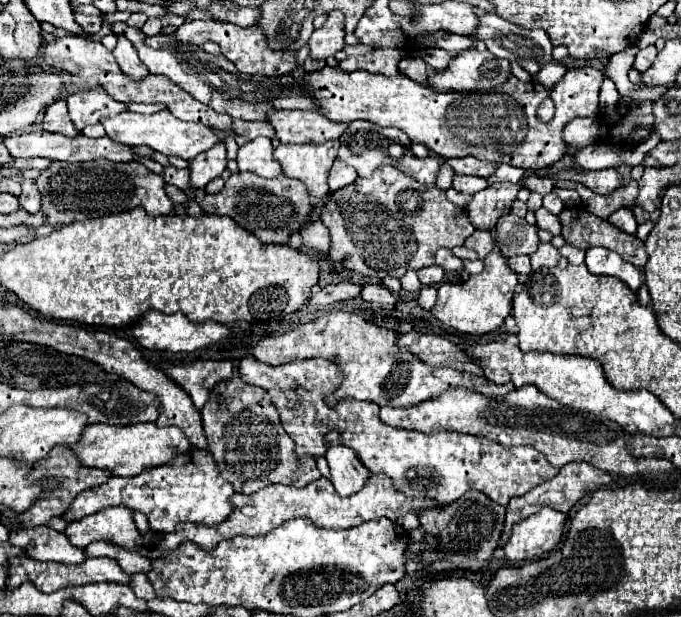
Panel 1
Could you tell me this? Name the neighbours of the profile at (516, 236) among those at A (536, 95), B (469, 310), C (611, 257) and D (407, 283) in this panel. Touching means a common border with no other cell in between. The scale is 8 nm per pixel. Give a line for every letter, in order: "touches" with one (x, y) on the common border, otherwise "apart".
A: apart
B: touches (501, 253)
C: apart
D: apart

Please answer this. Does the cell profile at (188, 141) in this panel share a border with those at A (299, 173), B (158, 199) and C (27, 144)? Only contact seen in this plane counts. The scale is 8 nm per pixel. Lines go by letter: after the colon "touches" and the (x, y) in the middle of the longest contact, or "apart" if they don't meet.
A: apart
B: apart
C: touches (118, 141)

